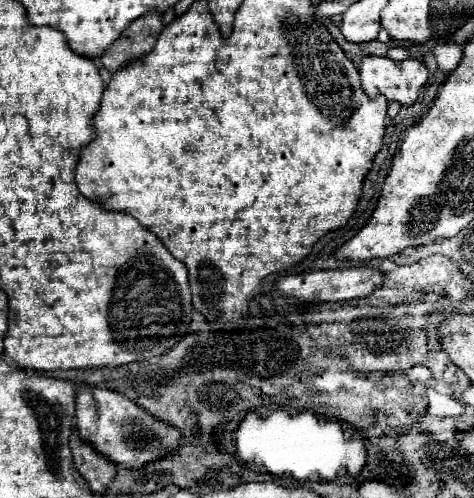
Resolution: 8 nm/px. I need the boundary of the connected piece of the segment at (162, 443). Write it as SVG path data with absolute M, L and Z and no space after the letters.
M90 384L78 386L76 426L86 442L90 442L100 454L108 456L108 460L122 464L124 468L140 468L142 464L166 456L180 442L180 432L176 428L156 420L124 394L110 392L108 388L98 388Z

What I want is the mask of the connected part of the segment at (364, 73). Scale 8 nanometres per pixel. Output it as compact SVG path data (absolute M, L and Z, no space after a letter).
M364 54L358 68L362 88L370 98L384 94L386 100L396 100L400 104L414 104L418 90L428 82L430 76L426 64L414 58L394 62L386 56Z

